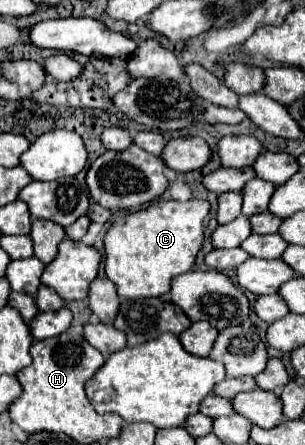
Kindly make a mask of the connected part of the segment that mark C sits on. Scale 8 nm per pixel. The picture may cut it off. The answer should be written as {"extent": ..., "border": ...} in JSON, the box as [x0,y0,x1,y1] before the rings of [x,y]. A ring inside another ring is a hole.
{"extent":[105,201,209,299],"border":[[[153,201],[149,207],[133,211],[123,223],[113,223],[105,235],[105,275],[117,285],[123,299],[163,297],[169,293],[173,277],[191,271],[203,243],[203,219],[209,203],[189,201]]]}

